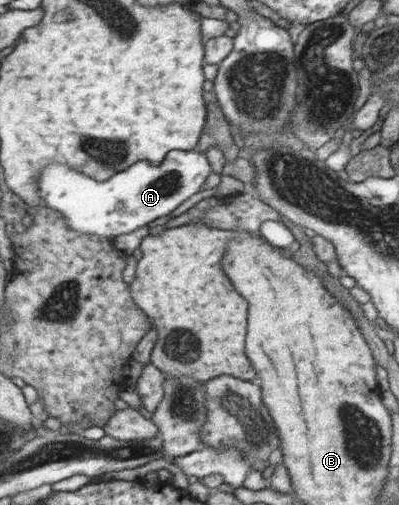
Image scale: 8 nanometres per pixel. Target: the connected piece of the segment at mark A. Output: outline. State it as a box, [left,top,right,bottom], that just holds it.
[38,150,211,237]

